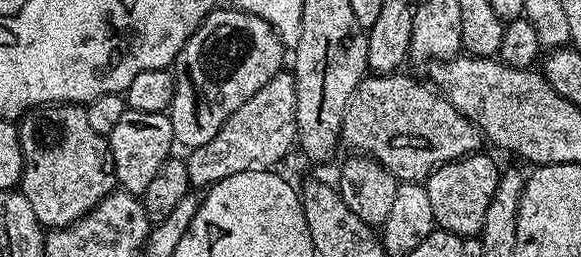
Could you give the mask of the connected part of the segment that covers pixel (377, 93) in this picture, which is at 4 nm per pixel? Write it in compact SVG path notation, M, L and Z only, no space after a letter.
M368 74L359 81L345 110L341 144L381 162L400 182L423 182L433 170L478 153L481 133L438 91L403 75Z

